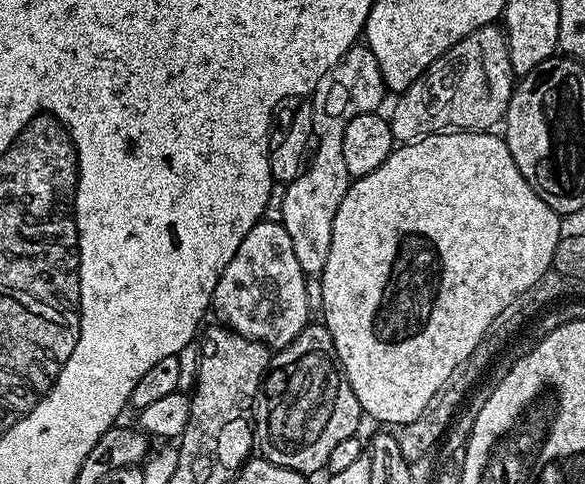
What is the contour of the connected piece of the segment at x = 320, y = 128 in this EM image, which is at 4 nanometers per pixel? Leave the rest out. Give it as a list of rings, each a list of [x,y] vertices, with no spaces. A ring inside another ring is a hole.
[[[365,45],[352,47],[330,71],[323,73],[323,81],[319,81],[319,85],[311,92],[312,138],[315,142],[312,144],[311,154],[308,156],[307,166],[303,173],[284,188],[285,196],[281,199],[281,215],[279,215],[280,222],[285,224],[287,233],[293,242],[295,257],[299,257],[299,265],[305,270],[306,276],[320,276],[325,268],[325,258],[331,245],[331,225],[335,221],[339,201],[343,201],[351,182],[351,177],[347,173],[347,165],[343,161],[343,133],[355,117],[376,112],[380,108],[377,106],[380,105],[384,95],[387,95],[387,88],[381,76],[379,61],[375,61],[375,53]]]

